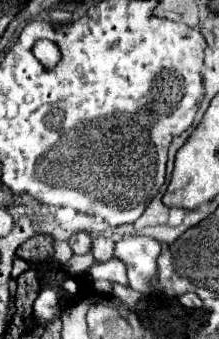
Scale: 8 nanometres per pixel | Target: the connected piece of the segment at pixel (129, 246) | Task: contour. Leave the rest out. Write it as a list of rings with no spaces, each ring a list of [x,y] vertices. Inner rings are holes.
[[[149,236],[123,238],[115,244],[113,258],[125,264],[131,288],[143,294],[149,292],[149,284],[151,280],[155,280],[155,270],[157,270],[155,260],[161,248],[163,246],[155,238],[149,238]]]

